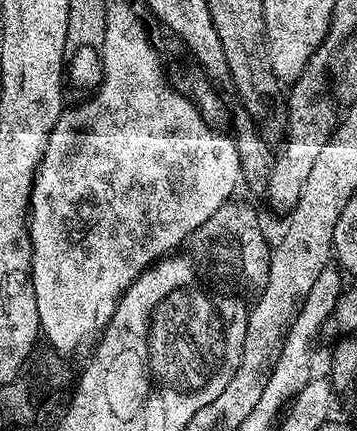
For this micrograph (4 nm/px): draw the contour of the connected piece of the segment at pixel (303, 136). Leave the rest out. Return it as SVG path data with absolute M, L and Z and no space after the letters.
M327 50L314 52L306 69L291 84L292 96L286 102L286 126L280 153L275 156L270 173L266 202L276 211L290 213L298 205L302 185L310 177L310 168L314 165L322 145L332 136L338 126L338 111L332 108L333 100L324 96L324 74L328 71Z

